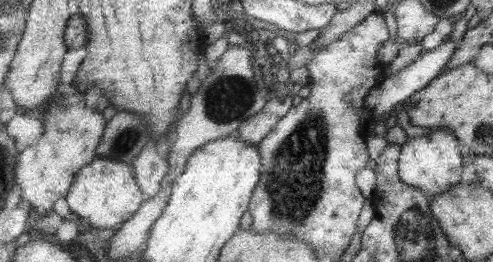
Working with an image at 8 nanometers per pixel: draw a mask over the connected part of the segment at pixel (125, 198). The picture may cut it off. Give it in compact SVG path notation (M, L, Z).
M100 155L90 165L80 169L80 174L76 175L76 182L70 187L65 199L71 212L78 215L85 225L100 230L117 229L128 222L132 212L141 207L142 190L129 163L110 160Z

